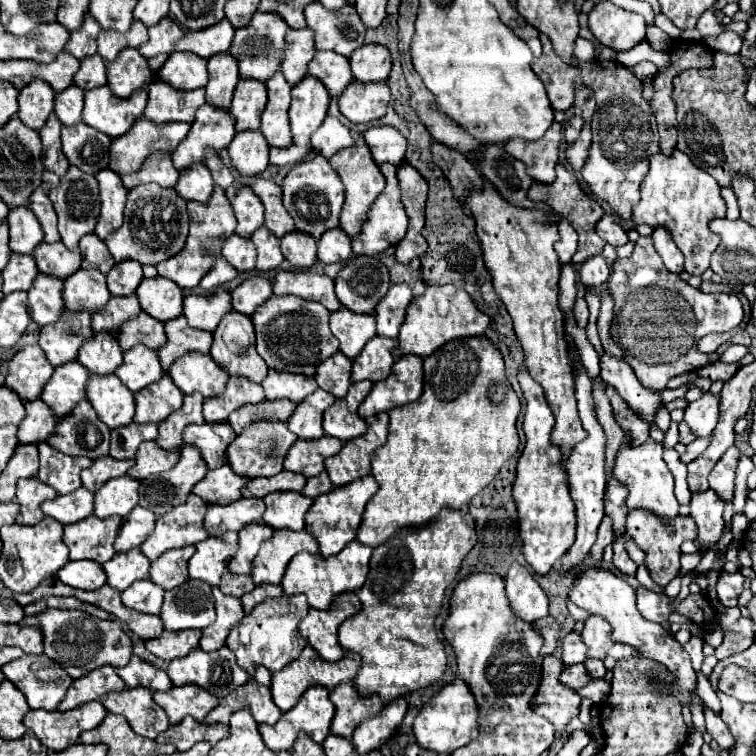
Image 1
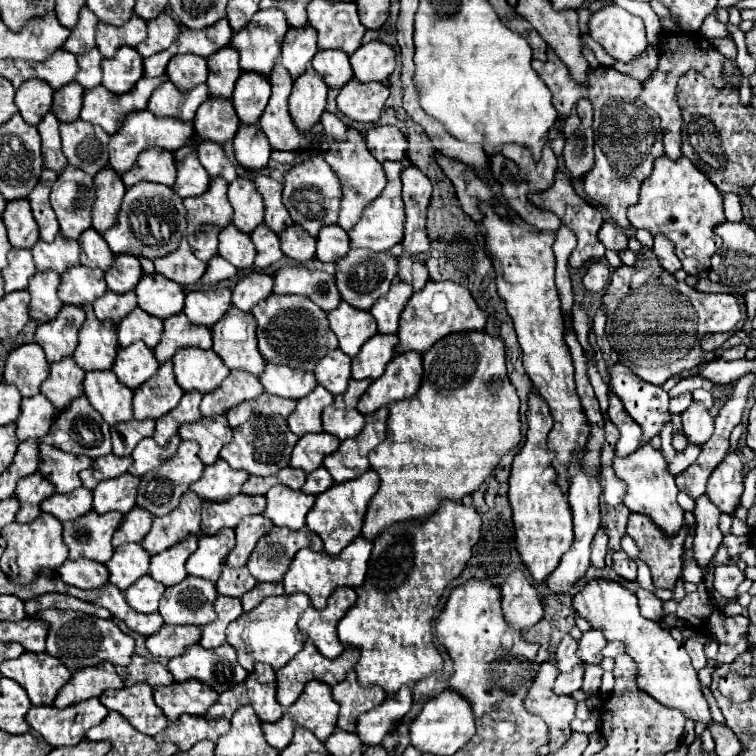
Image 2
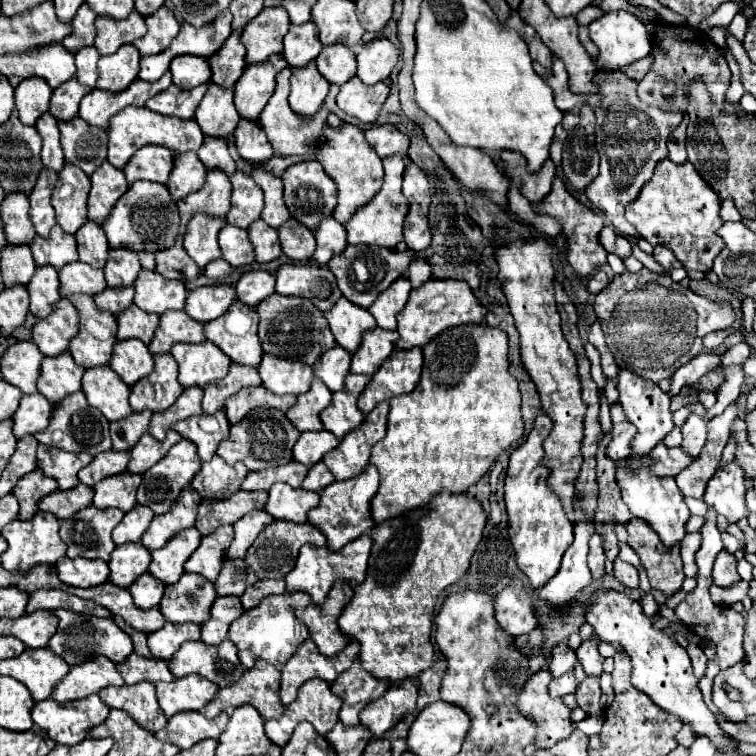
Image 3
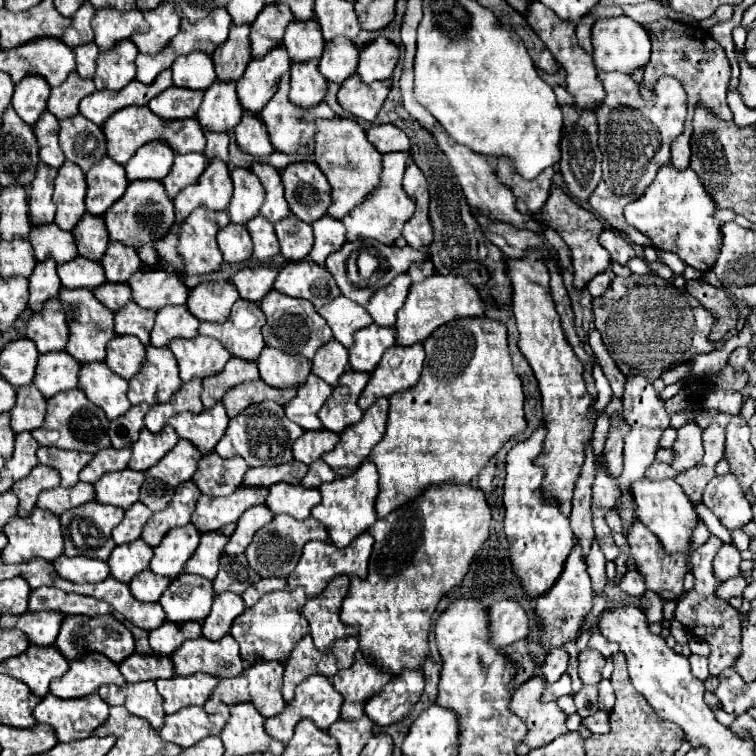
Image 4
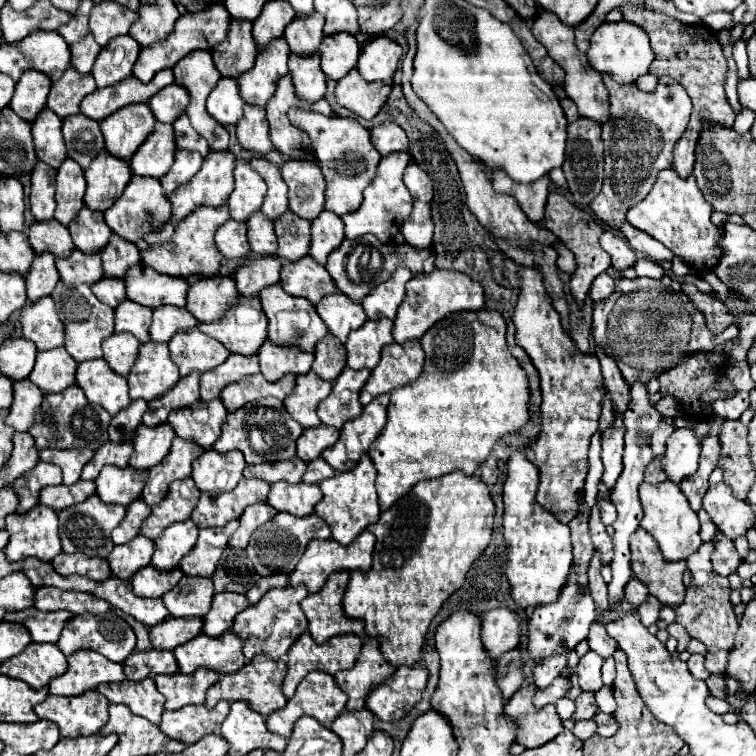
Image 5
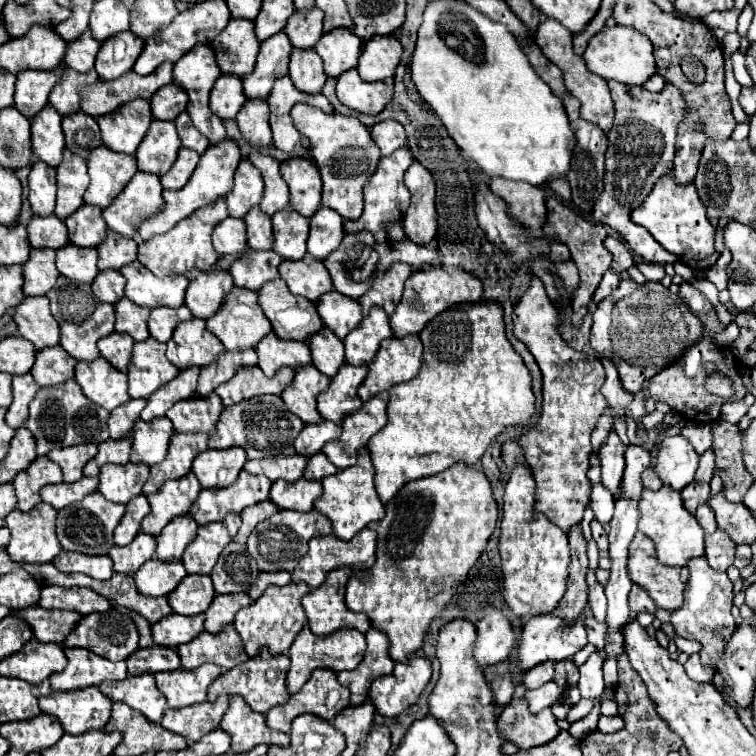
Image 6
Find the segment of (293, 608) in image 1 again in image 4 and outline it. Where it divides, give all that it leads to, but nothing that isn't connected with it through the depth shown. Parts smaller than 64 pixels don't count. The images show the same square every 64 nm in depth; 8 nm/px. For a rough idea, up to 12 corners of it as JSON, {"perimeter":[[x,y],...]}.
{"perimeter":[[300,587],[262,596],[230,634],[246,662],[284,662],[308,634]]}

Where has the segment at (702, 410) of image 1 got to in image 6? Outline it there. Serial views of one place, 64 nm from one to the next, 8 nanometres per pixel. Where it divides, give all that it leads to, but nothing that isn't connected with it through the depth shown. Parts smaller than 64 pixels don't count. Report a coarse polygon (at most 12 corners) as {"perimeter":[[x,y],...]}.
{"perimeter":[[666,436],[654,464],[662,484],[694,480],[698,454],[684,436]]}

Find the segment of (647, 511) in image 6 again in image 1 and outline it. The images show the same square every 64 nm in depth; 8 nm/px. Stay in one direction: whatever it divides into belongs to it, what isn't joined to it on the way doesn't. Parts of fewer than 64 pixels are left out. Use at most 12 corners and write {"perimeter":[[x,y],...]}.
{"perimeter":[[624,442],[614,476],[626,506],[664,522],[680,514],[662,444]]}

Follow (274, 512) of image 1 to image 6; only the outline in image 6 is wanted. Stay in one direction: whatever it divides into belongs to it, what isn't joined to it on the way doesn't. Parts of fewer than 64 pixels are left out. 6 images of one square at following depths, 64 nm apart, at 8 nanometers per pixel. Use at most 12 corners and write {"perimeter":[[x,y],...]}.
{"perimeter":[[276,480],[270,500],[284,510],[310,512],[322,494],[316,480]]}

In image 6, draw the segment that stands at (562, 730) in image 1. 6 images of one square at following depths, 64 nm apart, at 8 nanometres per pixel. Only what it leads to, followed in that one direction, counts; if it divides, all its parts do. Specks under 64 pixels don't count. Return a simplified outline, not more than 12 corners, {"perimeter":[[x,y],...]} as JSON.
{"perimeter":[[524,698],[498,716],[504,740],[520,750],[560,732],[552,710],[530,714]]}

